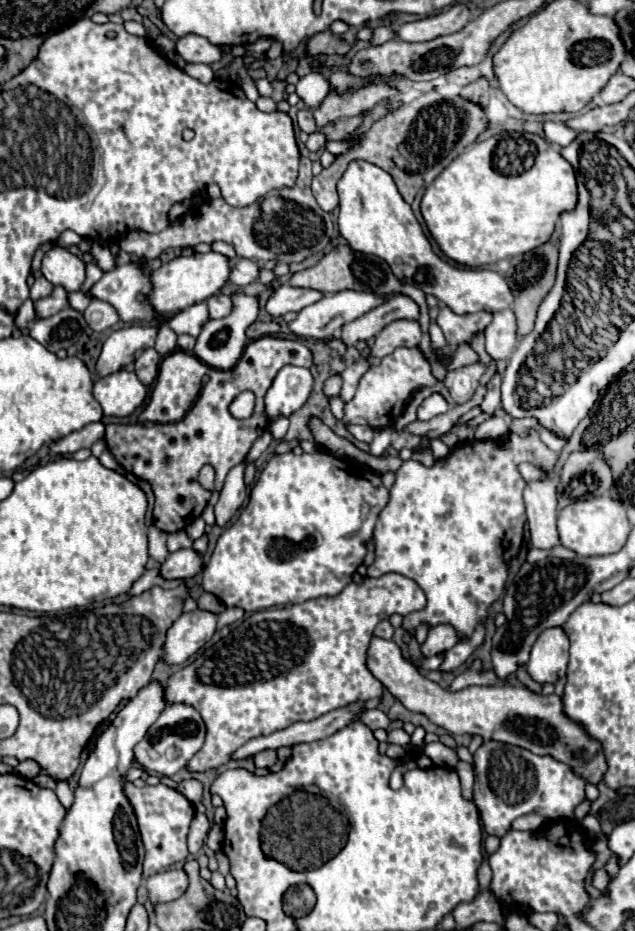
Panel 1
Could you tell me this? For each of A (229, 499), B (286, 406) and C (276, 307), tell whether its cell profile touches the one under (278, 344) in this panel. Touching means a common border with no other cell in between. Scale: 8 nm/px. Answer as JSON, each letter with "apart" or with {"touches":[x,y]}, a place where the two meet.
{"A":{"touches":[227,473]},"B":{"touches":[271,386]},"C":"apart"}

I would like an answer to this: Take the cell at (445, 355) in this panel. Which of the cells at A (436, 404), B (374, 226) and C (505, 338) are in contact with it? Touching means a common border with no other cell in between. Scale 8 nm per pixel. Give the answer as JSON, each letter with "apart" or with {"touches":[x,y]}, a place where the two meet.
{"A":"apart","B":{"touches":[466,313]},"C":{"touches":[489,324]}}

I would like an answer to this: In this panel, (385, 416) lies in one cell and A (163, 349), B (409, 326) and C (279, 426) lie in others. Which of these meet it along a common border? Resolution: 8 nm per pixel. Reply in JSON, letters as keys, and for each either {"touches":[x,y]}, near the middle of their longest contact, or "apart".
{"A":"apart","B":{"touches":[398,347]},"C":"apart"}

